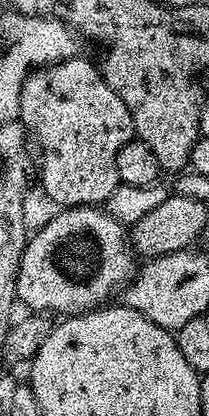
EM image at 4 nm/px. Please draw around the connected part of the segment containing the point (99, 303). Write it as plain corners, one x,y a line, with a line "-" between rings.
100,206
66,208
57,213
29,235
16,275
17,301
33,313
57,312
60,318
103,308
137,271
138,256
129,233

